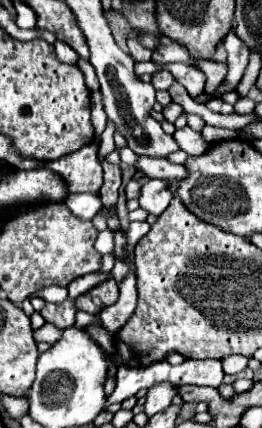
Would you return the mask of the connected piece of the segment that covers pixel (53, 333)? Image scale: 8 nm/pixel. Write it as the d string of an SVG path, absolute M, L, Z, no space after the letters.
M44 324L40 330L34 332L36 342L48 342L48 344L56 344L56 340L60 338L60 328L56 328L54 324Z

